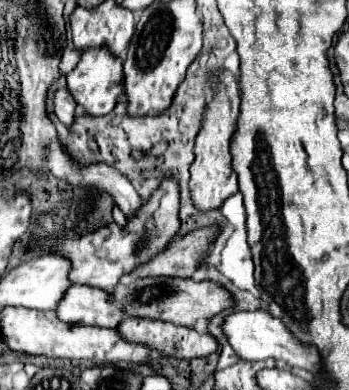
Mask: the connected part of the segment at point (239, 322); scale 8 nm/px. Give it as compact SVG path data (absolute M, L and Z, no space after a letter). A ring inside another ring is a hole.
M254 310L254 312L232 312L222 322L222 332L228 338L228 344L234 348L234 352L240 358L246 360L264 360L264 358L282 358L290 366L306 370L310 374L316 374L320 368L318 352L310 346L302 346L296 342L296 338L290 338L290 332L286 326L282 326L280 318L270 316L266 310Z

